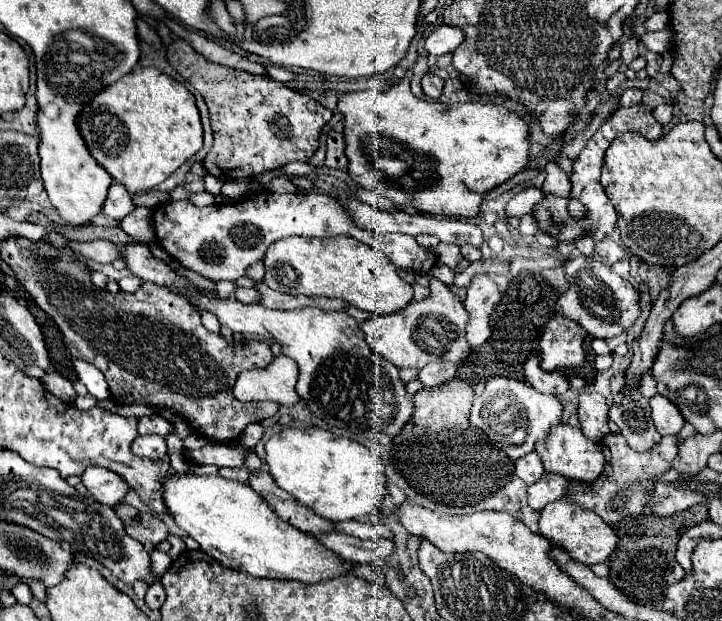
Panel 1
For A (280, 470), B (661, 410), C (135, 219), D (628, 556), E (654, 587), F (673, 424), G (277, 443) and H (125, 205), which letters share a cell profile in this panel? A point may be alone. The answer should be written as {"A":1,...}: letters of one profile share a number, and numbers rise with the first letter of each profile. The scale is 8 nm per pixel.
{"A":1,"B":2,"C":3,"D":4,"E":4,"F":2,"G":1,"H":5}

